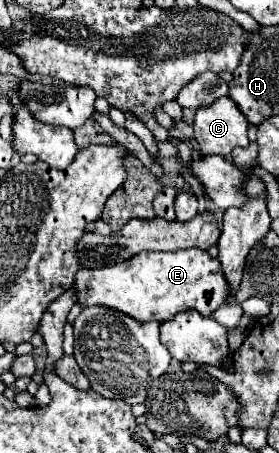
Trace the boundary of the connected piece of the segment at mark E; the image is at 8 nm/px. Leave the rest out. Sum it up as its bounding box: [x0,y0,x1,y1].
[74,249,228,321]

